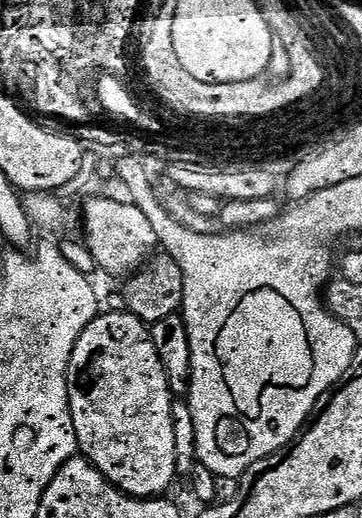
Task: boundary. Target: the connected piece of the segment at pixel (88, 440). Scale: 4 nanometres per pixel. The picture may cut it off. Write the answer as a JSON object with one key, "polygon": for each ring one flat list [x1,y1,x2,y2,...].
{"polygon":[[104,311,91,321,86,327,86,331,82,331,82,335,70,355,70,363,68,364,68,406,70,407,70,415,74,419,76,443,79,452,88,458,90,464,92,464,114,488,122,490,128,497,142,497,145,499,159,498,161,495,167,494,164,492,171,487,172,480,177,480,174,419,171,417,171,405,173,400,174,394,170,391,170,387,166,383,166,371,162,367,162,359,158,359,158,351,154,351,154,343,152,342,152,334,149,326,136,318,134,314,129,312,112,313]]}

